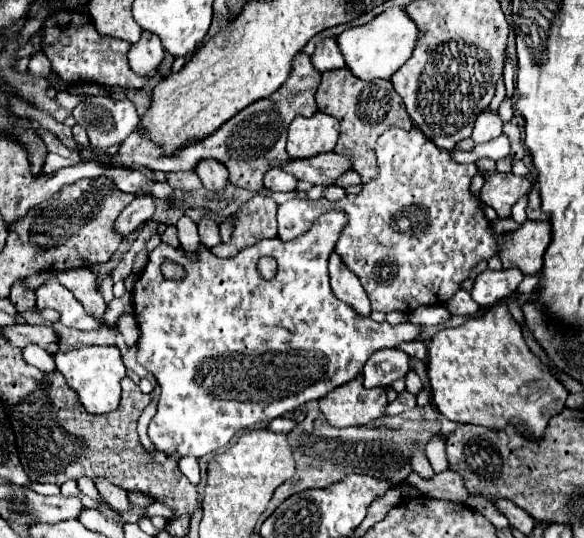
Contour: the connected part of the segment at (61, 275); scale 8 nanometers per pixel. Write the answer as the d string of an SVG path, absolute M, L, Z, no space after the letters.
M70 269L70 271L56 271L56 279L68 287L74 297L82 303L88 315L102 319L106 313L106 303L96 287L96 277L92 275L90 269Z

